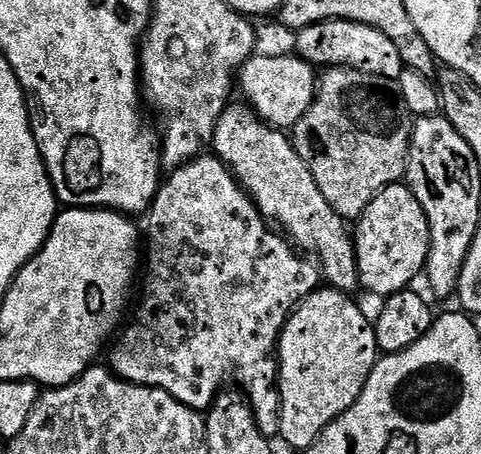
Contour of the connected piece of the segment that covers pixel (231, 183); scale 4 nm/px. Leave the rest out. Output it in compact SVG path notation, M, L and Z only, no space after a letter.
M203 153L198 156L196 159L190 160L190 162L186 163L183 165L183 167L177 168L173 172L174 175L165 180L159 186L158 189L158 196L155 197L154 199L154 204L150 206L150 210L148 214L145 216L146 219L146 231L144 227L144 235L146 238L146 235L148 238L150 238L150 256L147 257L145 256L144 259L144 275L146 271L146 280L143 281L141 280L140 283L140 291L142 287L142 300L139 301L138 303L138 308L135 309L134 311L134 320L131 321L130 324L123 326L121 328L120 334L113 340L114 343L114 348L113 343L112 346L109 348L110 351L110 363L108 362L108 367L113 374L117 375L118 378L126 380L127 383L138 383L142 387L159 387L160 390L166 391L169 393L169 395L172 396L174 399L178 399L181 403L183 403L186 407L190 407L193 411L202 413L209 408L210 404L214 402L215 399L218 398L220 392L227 386L226 383L226 378L229 377L230 374L235 371L236 374L238 374L238 379L240 382L243 383L241 386L244 388L244 394L250 404L250 407L252 410L254 410L254 420L255 422L258 423L258 427L260 430L262 430L263 435L267 437L275 436L279 434L281 425L282 425L282 398L280 397L280 393L278 392L278 361L276 358L276 348L278 346L278 341L279 339L282 338L282 330L285 329L286 323L290 319L290 315L294 311L294 308L298 306L299 303L302 302L302 300L307 299L310 294L313 293L313 291L319 290L320 287L320 271L317 266L314 267L310 263L305 263L304 260L301 259L300 256L297 255L296 252L293 251L292 248L290 248L290 245L292 245L291 240L287 238L285 234L279 233L277 230L272 229L271 224L267 222L267 220L262 218L262 214L258 212L258 205L257 203L254 202L253 199L250 198L249 195L246 194L246 190L242 188L242 184L238 182L237 179L234 177L233 171L230 170L229 167L226 166L225 163L222 162L221 159L215 157L213 154L210 153Z

